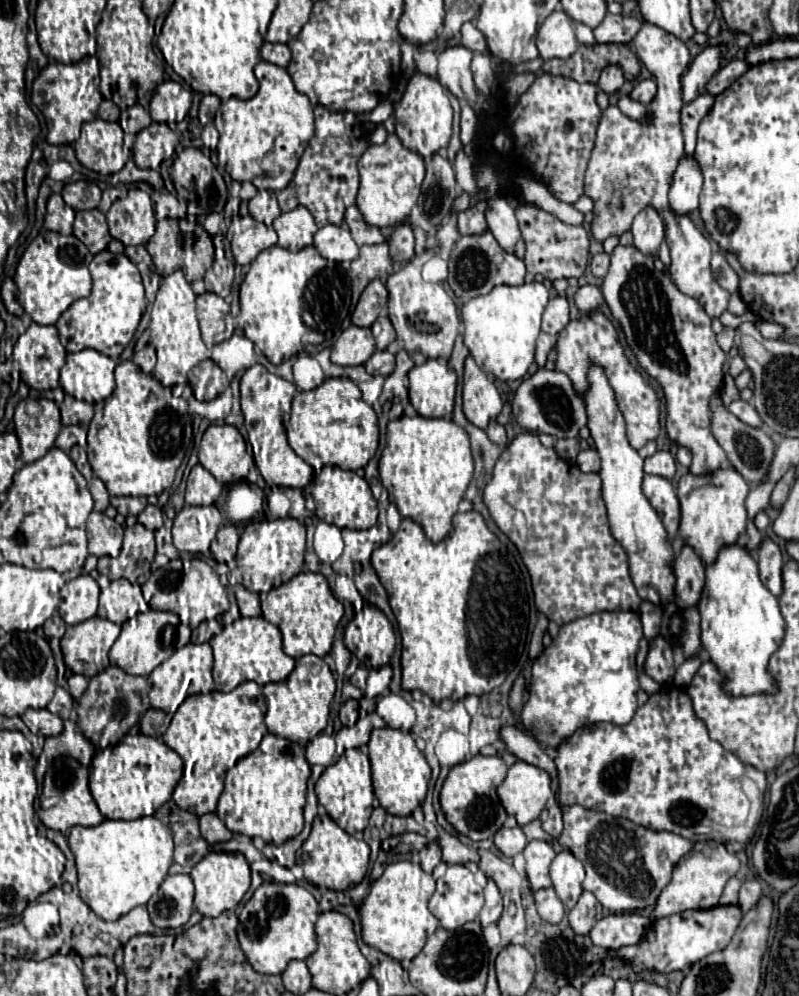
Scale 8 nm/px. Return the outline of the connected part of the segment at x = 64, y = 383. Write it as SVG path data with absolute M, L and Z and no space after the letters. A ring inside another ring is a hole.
M84 349L84 351L78 351L78 353L70 353L66 357L66 365L60 369L60 387L64 389L64 393L72 395L78 401L98 403L98 401L110 397L114 387L116 387L114 367L116 367L116 363L110 357L106 357L106 355L102 355L94 349Z

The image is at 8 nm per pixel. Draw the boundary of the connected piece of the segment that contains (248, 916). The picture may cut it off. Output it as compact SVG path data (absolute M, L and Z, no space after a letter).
M262 883L252 899L240 911L238 941L248 963L258 973L280 975L294 959L306 959L316 951L314 925L318 919L318 901L310 891L296 883Z

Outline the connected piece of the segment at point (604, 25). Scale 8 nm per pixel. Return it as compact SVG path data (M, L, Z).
M606 15L606 19L594 29L594 37L598 43L622 43L628 45L638 29L642 27L642 21L634 17L624 17L624 15Z

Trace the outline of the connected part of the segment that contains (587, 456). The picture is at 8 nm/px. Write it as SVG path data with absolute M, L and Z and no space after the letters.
M588 449L588 451L580 451L580 455L578 455L578 459L576 459L576 465L578 465L578 469L582 469L584 473L598 473L598 469L600 469L600 457L598 457L598 453L594 451L594 449Z

